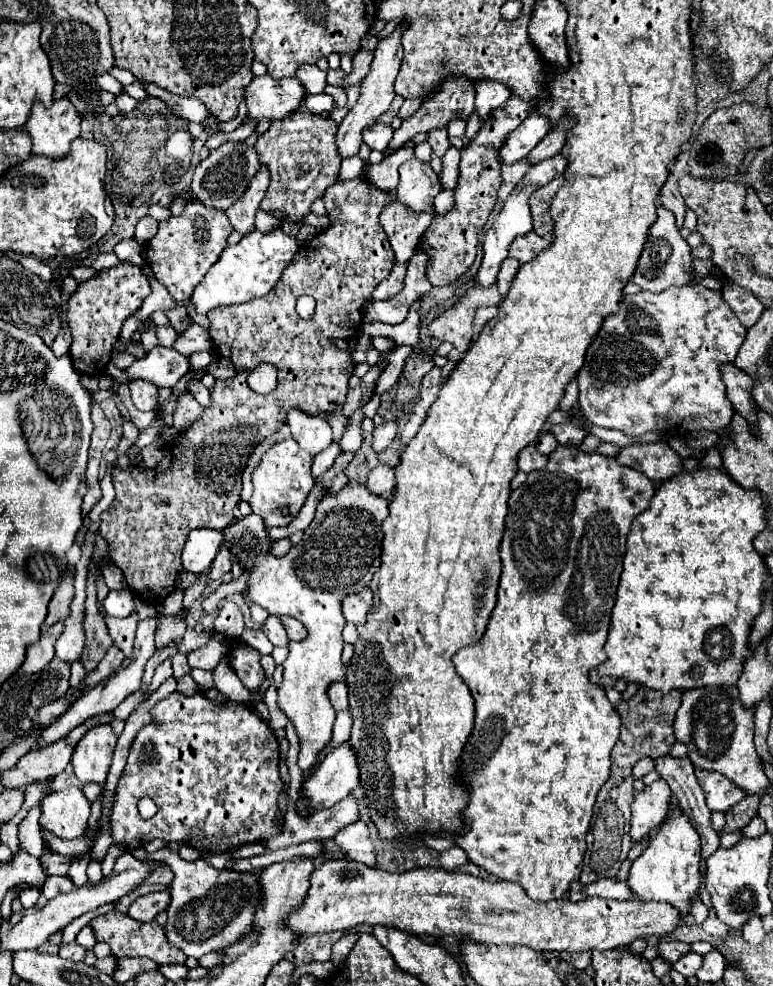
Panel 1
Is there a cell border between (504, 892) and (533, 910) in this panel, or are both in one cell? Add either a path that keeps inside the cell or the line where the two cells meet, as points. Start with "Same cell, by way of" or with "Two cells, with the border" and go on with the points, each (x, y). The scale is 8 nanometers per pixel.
Same cell, by way of (515, 905)

